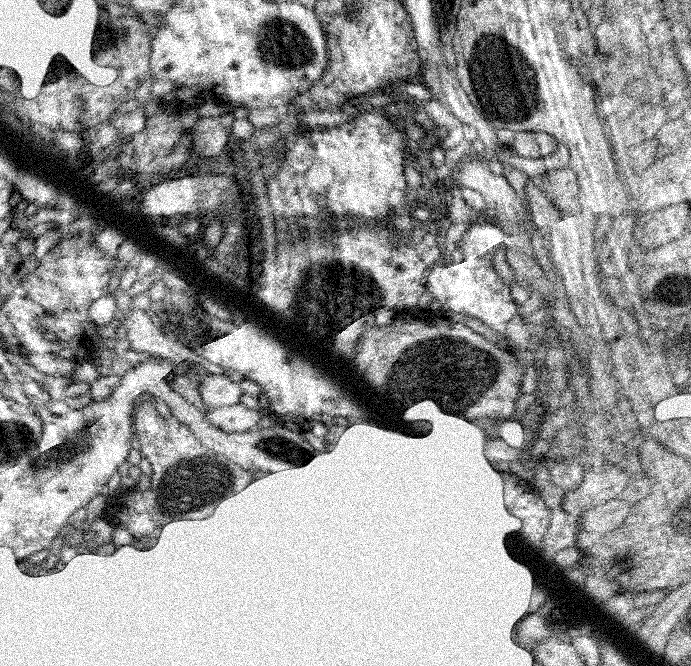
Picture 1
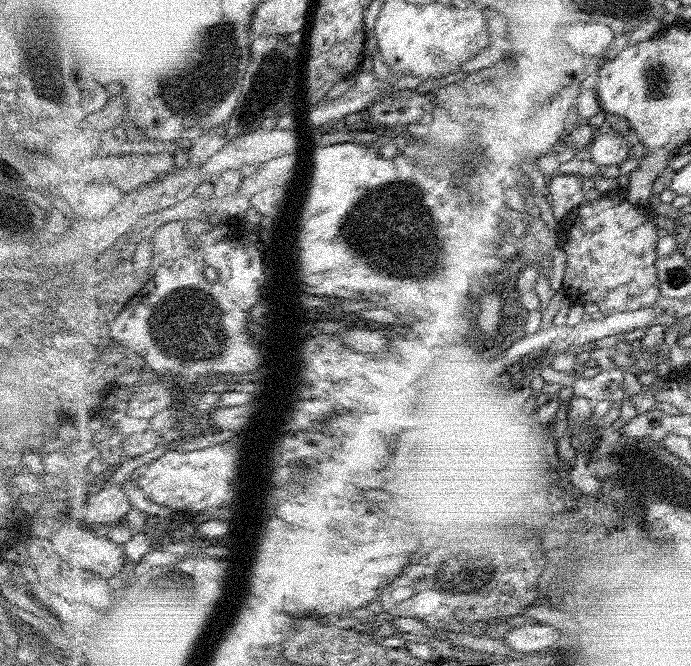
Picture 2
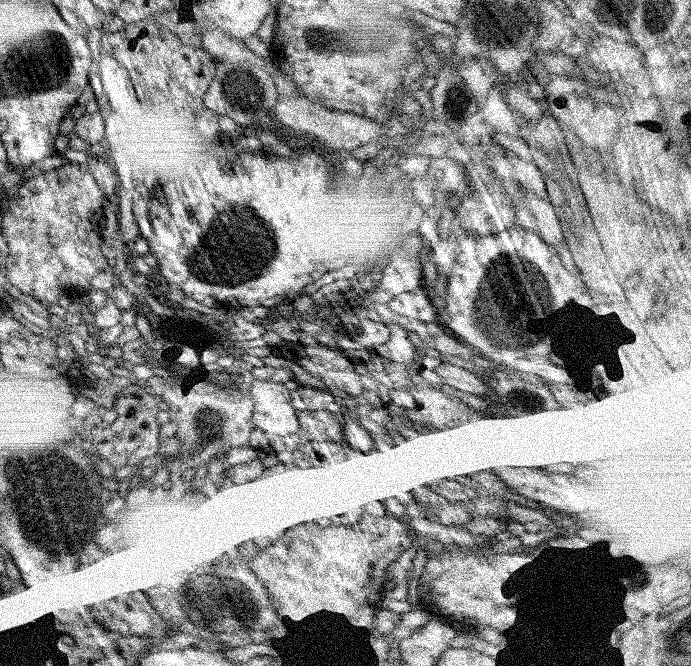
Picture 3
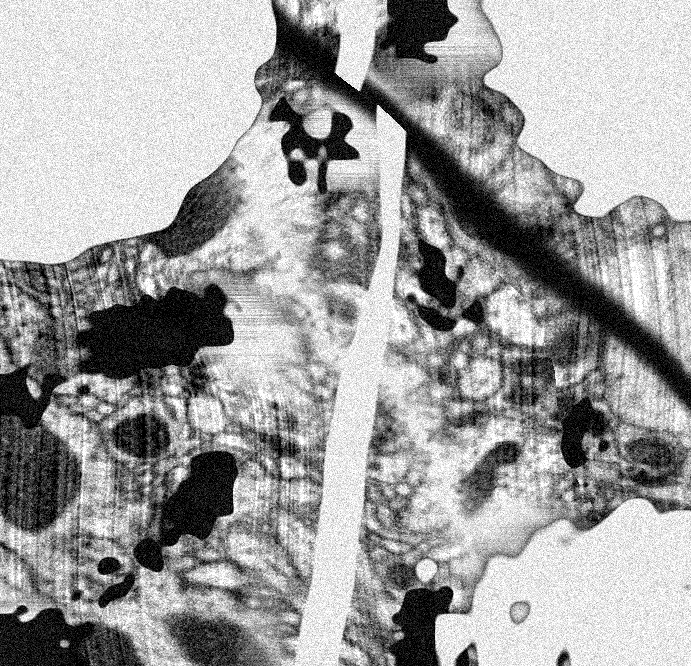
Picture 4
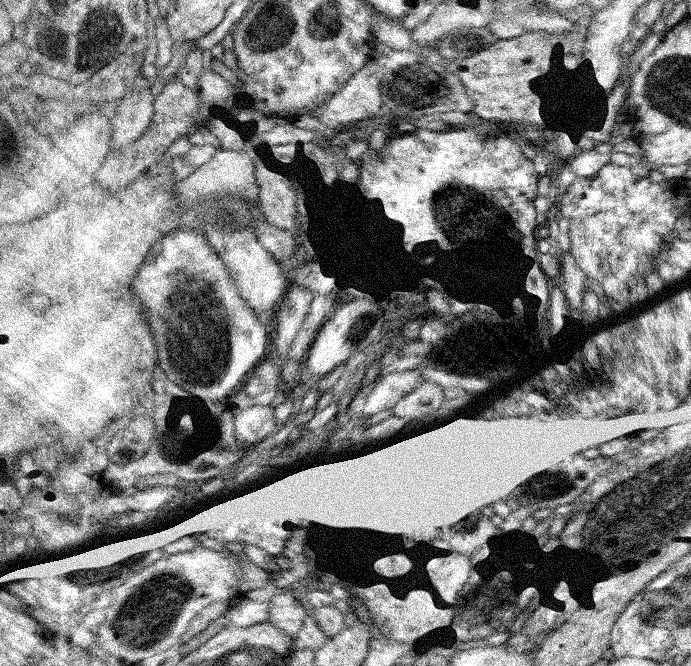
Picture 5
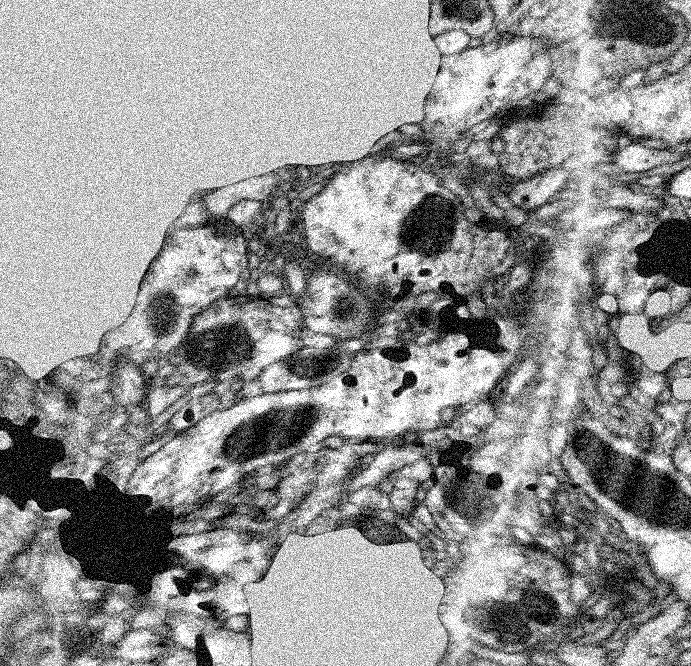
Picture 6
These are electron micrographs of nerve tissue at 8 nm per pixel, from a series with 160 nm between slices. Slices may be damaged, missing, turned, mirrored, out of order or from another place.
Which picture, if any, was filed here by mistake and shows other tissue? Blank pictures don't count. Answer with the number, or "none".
none

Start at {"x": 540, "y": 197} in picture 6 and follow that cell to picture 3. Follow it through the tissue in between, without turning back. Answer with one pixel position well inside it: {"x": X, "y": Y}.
{"x": 117, "y": 93}

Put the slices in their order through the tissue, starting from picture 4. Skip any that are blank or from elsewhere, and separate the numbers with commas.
4, 5, 3, 2, 6, 1

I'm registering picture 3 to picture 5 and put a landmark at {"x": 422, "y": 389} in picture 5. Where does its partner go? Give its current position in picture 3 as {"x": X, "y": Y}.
{"x": 271, "y": 372}

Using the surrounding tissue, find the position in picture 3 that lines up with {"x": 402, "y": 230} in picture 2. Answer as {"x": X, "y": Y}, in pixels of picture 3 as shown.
{"x": 242, "y": 238}

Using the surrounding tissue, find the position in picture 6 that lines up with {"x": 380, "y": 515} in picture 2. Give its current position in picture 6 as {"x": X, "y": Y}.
{"x": 418, "y": 530}

